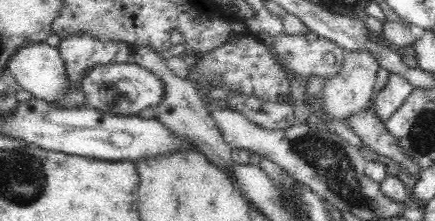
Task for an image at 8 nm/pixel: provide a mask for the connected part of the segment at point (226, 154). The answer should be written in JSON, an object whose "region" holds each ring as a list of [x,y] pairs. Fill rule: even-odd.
{"region":[[[132,44],[131,62],[152,71],[155,76],[159,77],[159,80],[165,83],[164,98],[157,104],[154,118],[158,119],[170,132],[186,138],[197,149],[200,149],[214,166],[227,170],[227,172],[234,172],[236,164],[234,159],[232,159],[232,155],[230,155],[233,148],[224,141],[220,129],[218,129],[212,118],[211,110],[202,101],[198,90],[192,82],[176,77],[167,67],[166,60],[162,58],[160,53],[139,44]]]}

